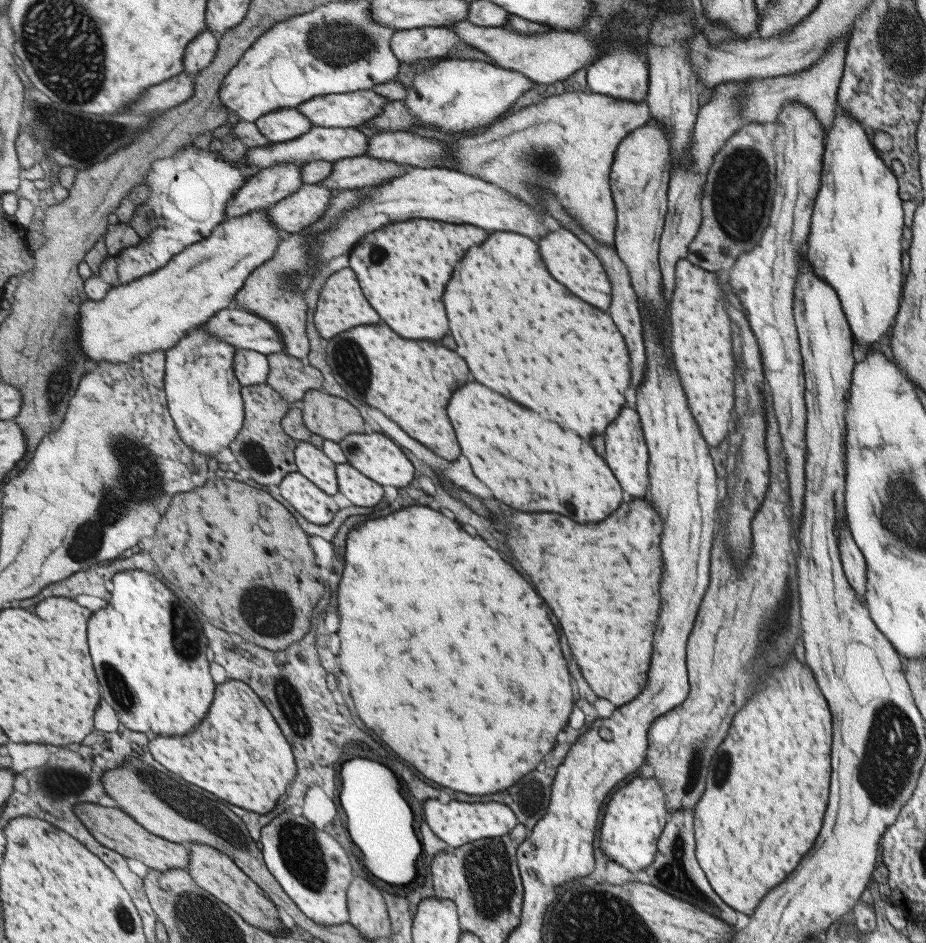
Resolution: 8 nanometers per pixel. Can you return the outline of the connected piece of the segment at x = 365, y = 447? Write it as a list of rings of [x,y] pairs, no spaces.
[[[351,434],[345,435],[345,439],[339,443],[340,449],[344,453],[347,464],[356,468],[359,472],[369,477],[369,480],[376,481],[381,486],[407,487],[412,482],[416,470],[413,464],[403,456],[403,452],[391,442],[390,438],[385,438],[384,434]]]

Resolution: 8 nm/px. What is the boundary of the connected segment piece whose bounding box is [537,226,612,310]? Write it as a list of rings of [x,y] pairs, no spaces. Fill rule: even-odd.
[[[553,226],[549,230],[549,236],[545,236],[545,240],[539,240],[537,244],[541,244],[541,256],[545,256],[545,268],[549,268],[549,272],[553,272],[553,276],[557,276],[557,280],[561,280],[561,284],[565,284],[565,288],[573,292],[573,296],[581,296],[581,300],[585,300],[587,304],[607,310],[612,284],[600,259],[584,241],[561,226]]]

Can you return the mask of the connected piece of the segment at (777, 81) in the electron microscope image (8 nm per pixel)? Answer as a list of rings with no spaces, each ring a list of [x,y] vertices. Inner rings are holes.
[[[837,39],[837,42],[831,43],[825,49],[825,53],[821,53],[821,59],[817,59],[816,64],[813,64],[805,72],[800,71],[793,75],[753,79],[747,82],[744,96],[742,96],[741,117],[749,123],[772,125],[783,105],[799,102],[815,113],[816,119],[823,125],[826,133],[826,130],[833,125],[835,108],[838,108],[836,91],[842,76],[846,44],[847,40],[845,39]]]

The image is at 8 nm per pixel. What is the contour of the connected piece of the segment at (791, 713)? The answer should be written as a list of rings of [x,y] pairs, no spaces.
[[[793,656],[791,659],[787,659],[787,663],[771,667],[764,678],[765,680],[760,680],[760,684],[756,686],[757,696],[751,695],[748,700],[749,704],[745,703],[745,708],[741,712],[737,712],[737,720],[733,720],[733,732],[729,732],[729,740],[725,740],[725,744],[721,744],[721,756],[717,756],[717,760],[713,760],[715,770],[709,772],[709,780],[705,780],[705,788],[709,788],[709,792],[705,792],[705,796],[701,796],[701,804],[692,806],[693,816],[695,816],[692,824],[693,838],[695,838],[695,858],[698,865],[717,896],[733,910],[742,912],[747,916],[751,915],[757,906],[760,906],[765,895],[769,894],[769,890],[780,886],[781,882],[788,878],[787,874],[793,871],[795,865],[799,863],[799,858],[811,848],[815,836],[819,834],[819,829],[821,829],[821,820],[824,817],[823,813],[825,813],[828,802],[827,795],[829,795],[831,776],[831,716],[826,700],[823,700],[821,691],[815,684],[808,665],[801,664],[801,661]]]

